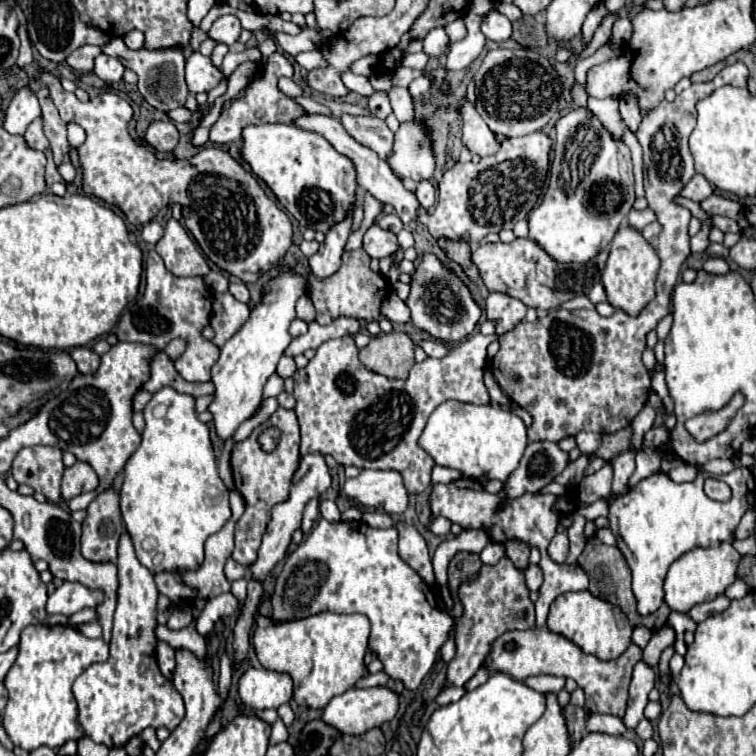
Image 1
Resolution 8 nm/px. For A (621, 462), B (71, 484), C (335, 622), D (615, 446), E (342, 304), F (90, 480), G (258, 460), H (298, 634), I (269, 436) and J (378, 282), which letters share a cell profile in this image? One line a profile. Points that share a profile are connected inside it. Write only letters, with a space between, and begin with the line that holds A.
A
B F
C H
D
E J
G
I

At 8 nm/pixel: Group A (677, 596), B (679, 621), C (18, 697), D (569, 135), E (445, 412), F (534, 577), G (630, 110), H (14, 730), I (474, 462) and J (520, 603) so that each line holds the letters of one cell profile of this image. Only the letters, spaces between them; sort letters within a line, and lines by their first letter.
A
B
C H
D
E I
F
G
J

